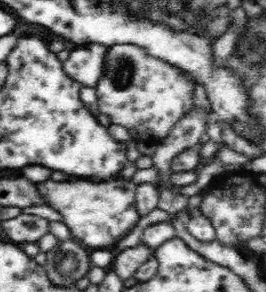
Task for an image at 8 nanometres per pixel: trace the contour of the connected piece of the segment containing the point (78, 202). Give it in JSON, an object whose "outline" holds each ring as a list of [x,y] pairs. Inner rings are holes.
{"outline":[[[117,177],[107,181],[92,179],[63,178],[33,184],[44,201],[56,209],[62,222],[70,229],[73,239],[81,239],[85,245],[94,248],[114,248],[141,218],[138,214],[135,196],[138,186],[132,180]]]}

